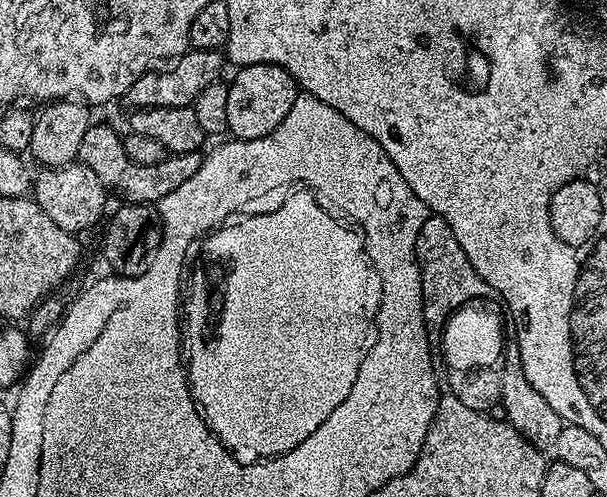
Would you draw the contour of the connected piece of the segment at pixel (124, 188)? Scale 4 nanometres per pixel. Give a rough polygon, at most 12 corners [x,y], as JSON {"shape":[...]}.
{"shape":[[95,122],[77,162],[128,203],[157,205],[203,156],[134,163],[123,136]]}

